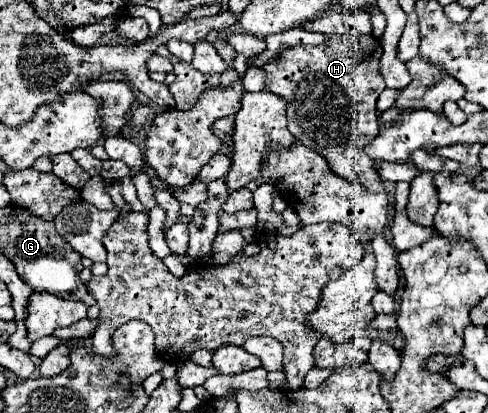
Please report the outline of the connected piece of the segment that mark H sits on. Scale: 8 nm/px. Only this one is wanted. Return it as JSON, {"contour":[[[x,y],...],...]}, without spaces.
{"contour":[[[328,35],[328,39],[320,45],[296,45],[288,47],[274,63],[266,63],[262,69],[266,73],[266,91],[280,95],[286,103],[288,131],[296,137],[298,143],[318,151],[330,165],[330,169],[346,179],[356,179],[356,183],[364,183],[368,189],[386,191],[376,169],[372,167],[372,159],[364,153],[364,147],[378,135],[378,115],[376,115],[376,99],[384,89],[384,79],[380,73],[380,57],[382,47],[380,41],[372,35]]]}

